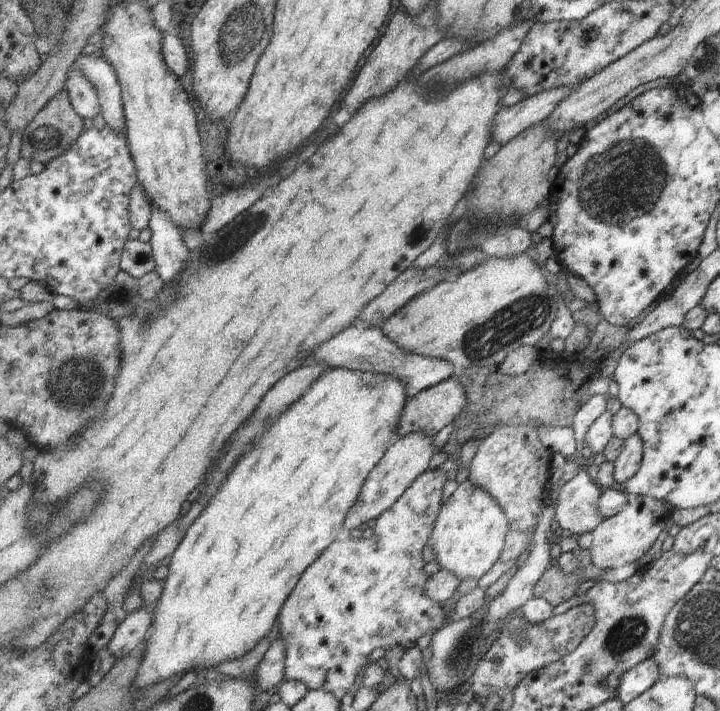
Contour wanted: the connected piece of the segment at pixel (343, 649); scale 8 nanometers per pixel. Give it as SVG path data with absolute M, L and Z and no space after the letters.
M434 469L425 472L408 492L384 515L377 518L374 535L369 539L349 536L331 544L324 555L304 573L278 618L279 634L285 638L288 649L286 679L302 681L309 689L335 694L337 690L351 693L357 674L371 664L369 656L377 648L389 649L395 644L407 648L416 646L421 636L447 625L440 603L425 594L428 578L423 573L423 550L430 546L437 518L440 516L441 494L447 484L445 472Z

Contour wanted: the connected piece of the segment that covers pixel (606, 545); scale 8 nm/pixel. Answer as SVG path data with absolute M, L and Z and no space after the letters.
M637 495L630 497L619 513L602 519L601 523L591 531L591 545L587 552L590 555L590 564L601 571L611 571L625 564L637 561L643 557L654 540L664 529L669 512L665 509L663 501L647 496Z

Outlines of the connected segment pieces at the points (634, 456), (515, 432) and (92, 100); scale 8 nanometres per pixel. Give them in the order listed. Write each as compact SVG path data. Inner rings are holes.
M637 434L629 436L622 442L622 448L613 464L612 478L615 487L626 482L637 472L642 460L642 443Z
M532 425L502 426L482 441L469 466L467 480L485 490L505 510L510 529L535 530L554 494L549 481L553 452Z
M76 64L68 77L66 90L69 92L72 106L82 118L91 119L102 113L95 88L76 70Z

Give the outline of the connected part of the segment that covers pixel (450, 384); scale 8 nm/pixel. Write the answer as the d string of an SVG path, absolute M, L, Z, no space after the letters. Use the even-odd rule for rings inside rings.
M453 376L427 391L422 391L416 396L411 396L409 404L404 409L402 420L398 425L400 437L422 431L425 435L434 436L441 432L445 426L452 424L464 412L468 404L468 393L457 376Z

